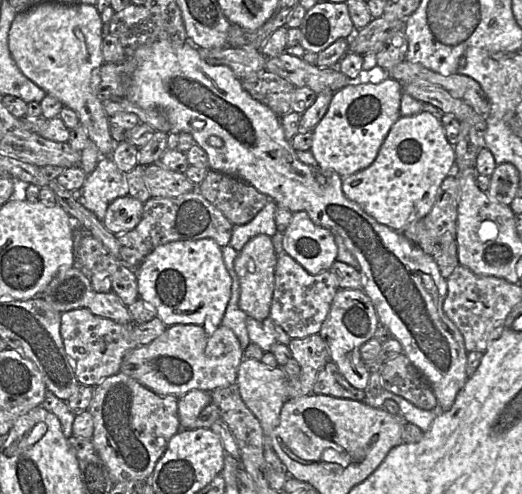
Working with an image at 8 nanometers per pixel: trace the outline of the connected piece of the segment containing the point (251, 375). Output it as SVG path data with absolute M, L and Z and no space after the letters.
M244 358L237 370L236 384L239 387L241 398L262 426L264 450L271 448L270 436L280 422L282 406L289 400L288 381L282 367L270 367L254 359Z

